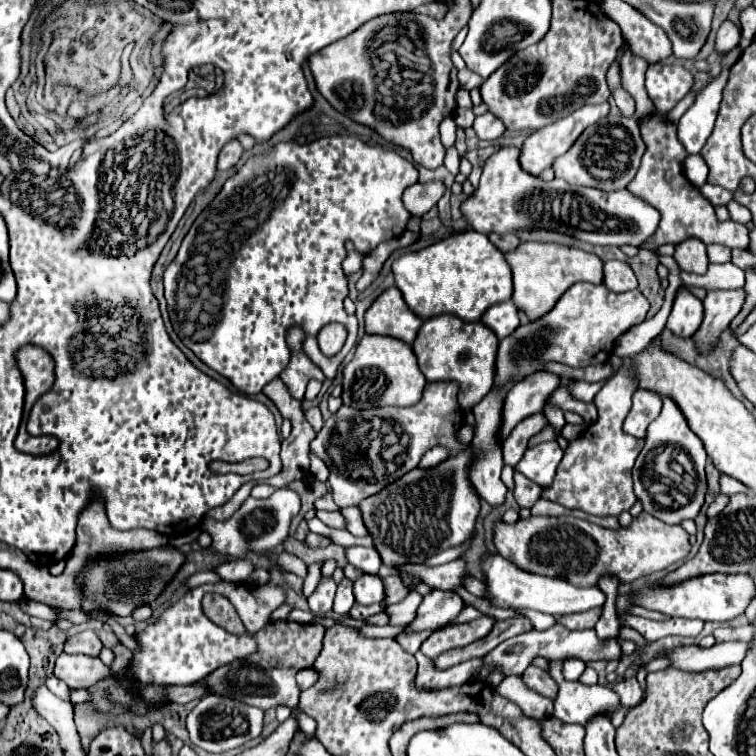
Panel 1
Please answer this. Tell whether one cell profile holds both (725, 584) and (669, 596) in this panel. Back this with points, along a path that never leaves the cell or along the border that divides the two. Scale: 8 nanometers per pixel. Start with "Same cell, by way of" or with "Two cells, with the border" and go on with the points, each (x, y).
Same cell, by way of (696, 599), (670, 604)

